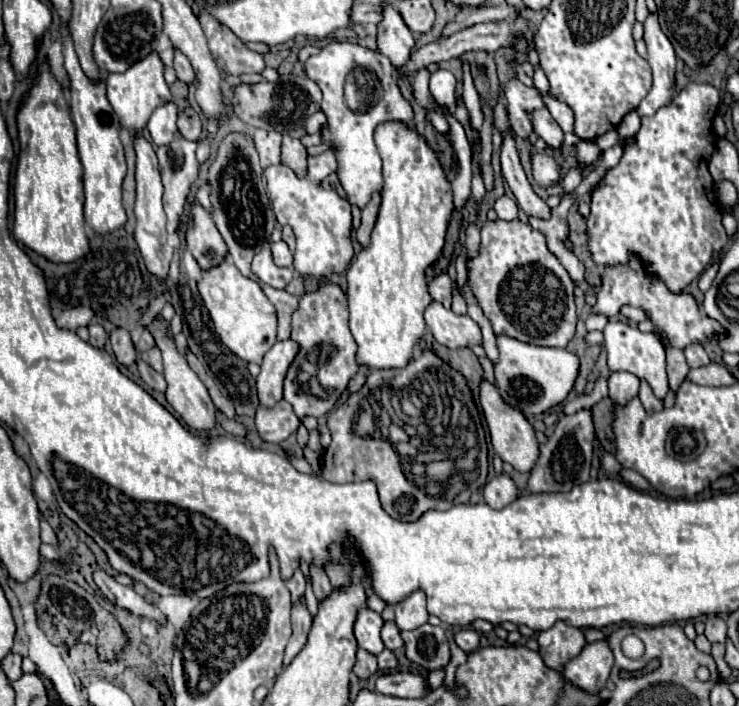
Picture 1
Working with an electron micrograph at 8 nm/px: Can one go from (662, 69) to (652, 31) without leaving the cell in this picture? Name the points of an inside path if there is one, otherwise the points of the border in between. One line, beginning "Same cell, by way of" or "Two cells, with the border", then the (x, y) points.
Same cell, by way of (657, 53)

